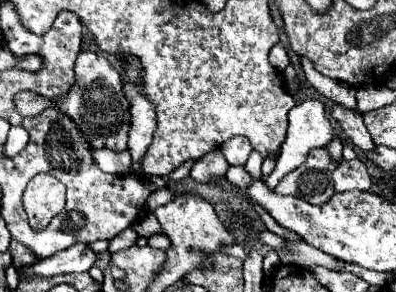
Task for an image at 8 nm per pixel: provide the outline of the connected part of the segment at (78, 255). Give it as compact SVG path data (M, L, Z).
M76 242L70 246L70 250L62 250L62 254L54 254L50 258L40 260L34 266L26 266L24 272L36 274L36 276L54 276L54 274L74 274L74 272L88 272L94 262L98 260L98 254L90 250L86 244Z

